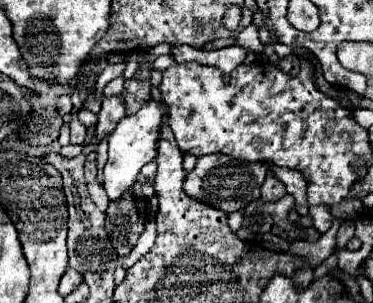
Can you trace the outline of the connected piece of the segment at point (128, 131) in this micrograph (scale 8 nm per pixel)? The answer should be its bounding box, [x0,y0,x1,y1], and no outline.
[103,100,163,200]

